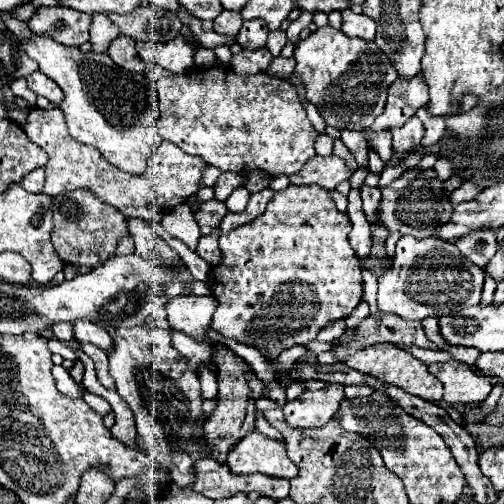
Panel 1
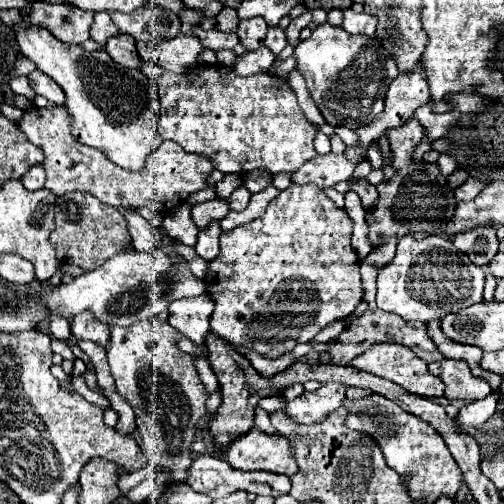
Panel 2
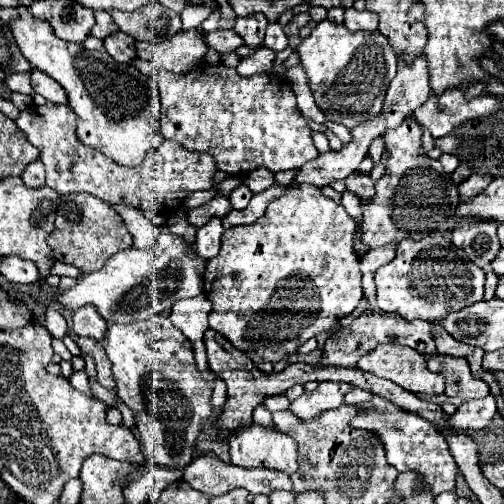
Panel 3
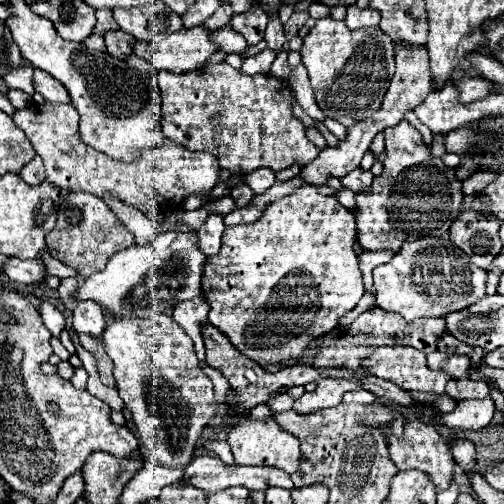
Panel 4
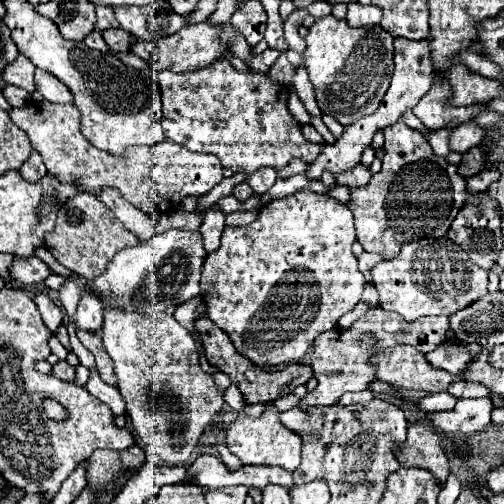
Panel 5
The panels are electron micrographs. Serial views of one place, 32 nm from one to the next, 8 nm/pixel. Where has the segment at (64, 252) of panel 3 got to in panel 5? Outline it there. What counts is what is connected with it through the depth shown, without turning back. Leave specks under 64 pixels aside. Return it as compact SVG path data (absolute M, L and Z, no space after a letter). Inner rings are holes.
M86 192L74 196L60 208L56 226L46 236L46 248L52 252L52 256L62 266L84 276L86 280L92 280L92 276L104 272L104 268L108 268L108 260L112 260L116 252L136 244L140 244L140 240L136 240L136 234L128 232L128 228L124 228L124 224L114 218L110 208L106 208L96 196Z

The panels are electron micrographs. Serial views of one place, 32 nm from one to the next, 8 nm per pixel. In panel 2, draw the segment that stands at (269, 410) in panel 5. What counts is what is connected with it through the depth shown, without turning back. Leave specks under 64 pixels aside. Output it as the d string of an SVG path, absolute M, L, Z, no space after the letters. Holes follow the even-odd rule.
M252 428L252 432L246 432L244 436L240 436L240 440L232 440L232 444L226 450L226 456L228 456L228 464L238 470L270 470L270 472L280 472L288 476L298 472L296 460L292 454L292 442L282 434L272 436L258 428Z

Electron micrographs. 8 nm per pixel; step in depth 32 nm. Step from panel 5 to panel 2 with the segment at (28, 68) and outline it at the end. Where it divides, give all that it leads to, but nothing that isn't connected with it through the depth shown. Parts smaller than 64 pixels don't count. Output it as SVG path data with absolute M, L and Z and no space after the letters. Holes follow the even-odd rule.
M16 76L16 78L12 78L12 80L10 80L10 88L12 88L14 94L22 94L22 96L26 96L26 98L30 98L30 100L34 100L34 96L36 96L36 94L32 92L26 76Z

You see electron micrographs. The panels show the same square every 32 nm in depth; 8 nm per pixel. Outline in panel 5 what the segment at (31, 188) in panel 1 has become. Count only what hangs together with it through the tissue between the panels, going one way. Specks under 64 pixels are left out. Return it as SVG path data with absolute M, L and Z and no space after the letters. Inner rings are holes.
M32 150L32 156L28 156L28 160L22 164L20 174L28 182L36 182L44 176L44 172L46 172L46 168L44 168L44 162L40 160L40 154L36 150Z

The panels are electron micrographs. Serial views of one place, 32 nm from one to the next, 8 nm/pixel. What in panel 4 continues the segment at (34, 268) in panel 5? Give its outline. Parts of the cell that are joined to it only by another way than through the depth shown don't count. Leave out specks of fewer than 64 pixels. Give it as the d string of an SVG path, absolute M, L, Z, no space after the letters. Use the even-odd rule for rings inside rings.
M10 258L4 264L4 272L10 280L20 284L42 282L48 276L48 270L44 264L40 264L40 260L20 260L20 258Z

